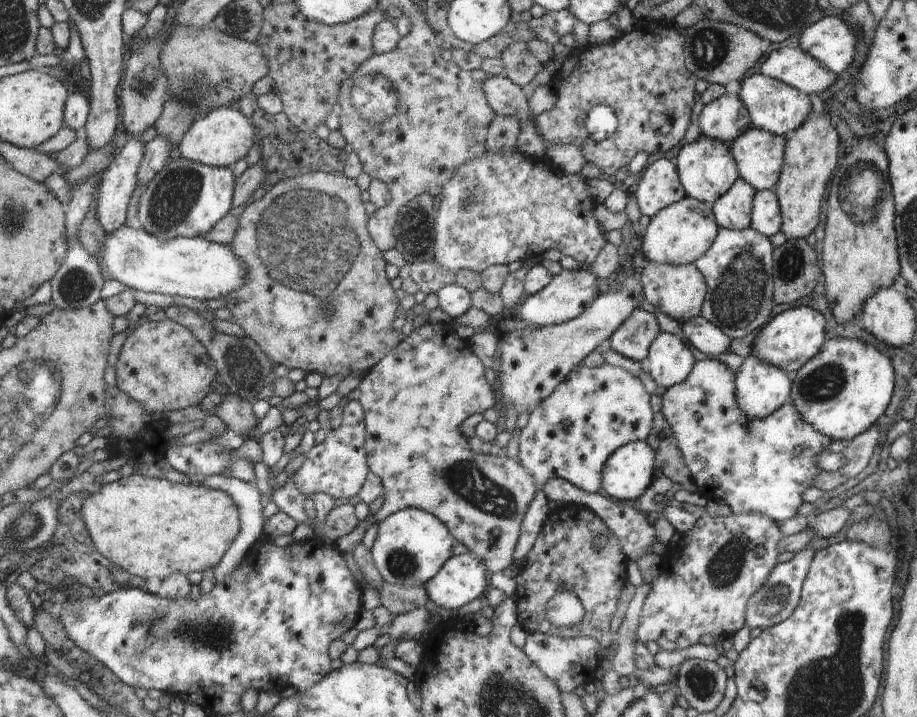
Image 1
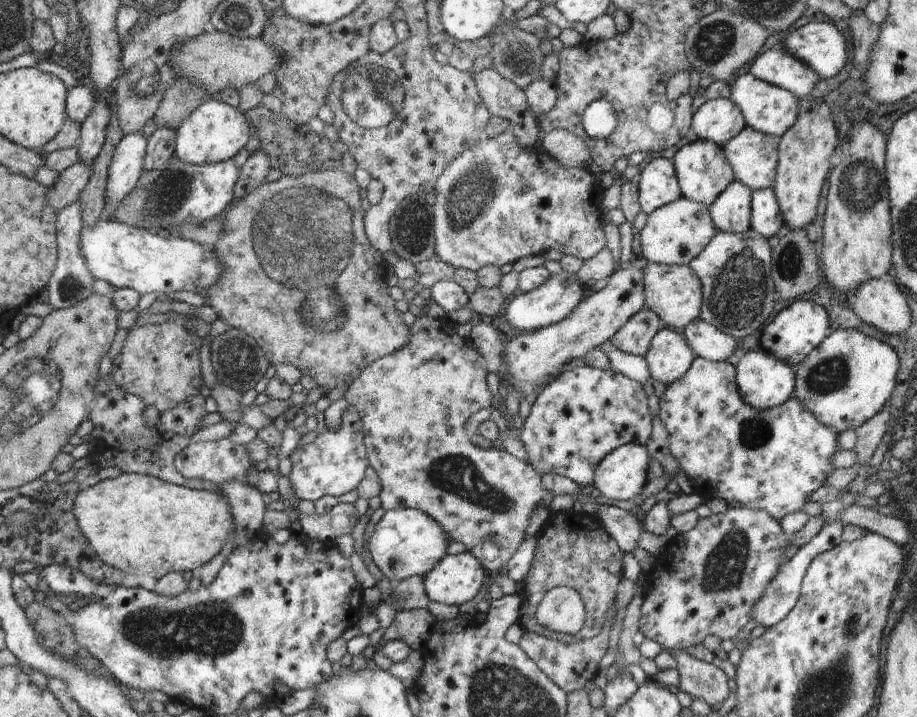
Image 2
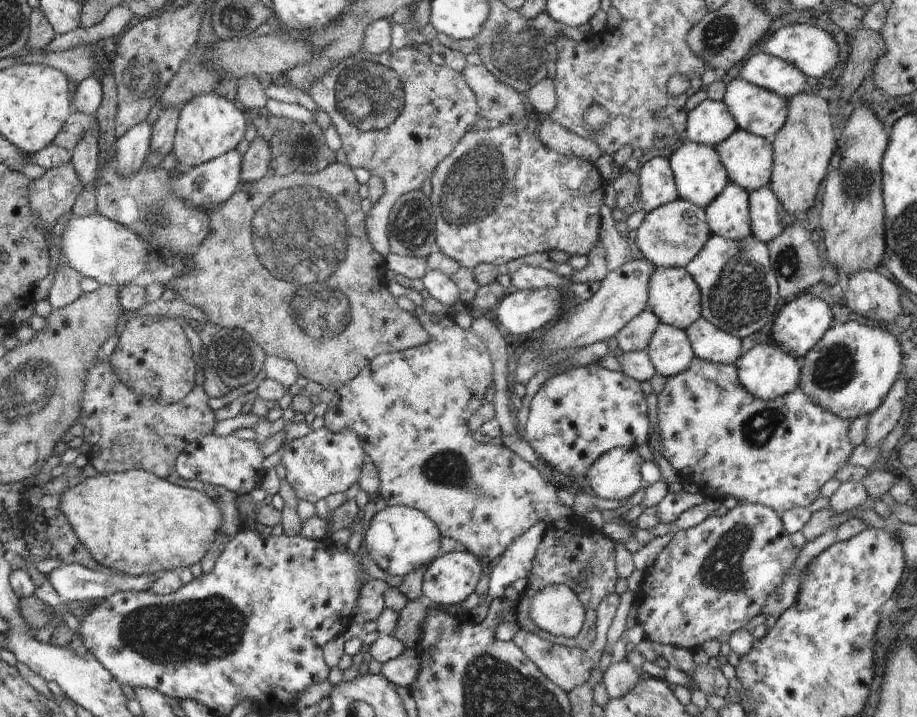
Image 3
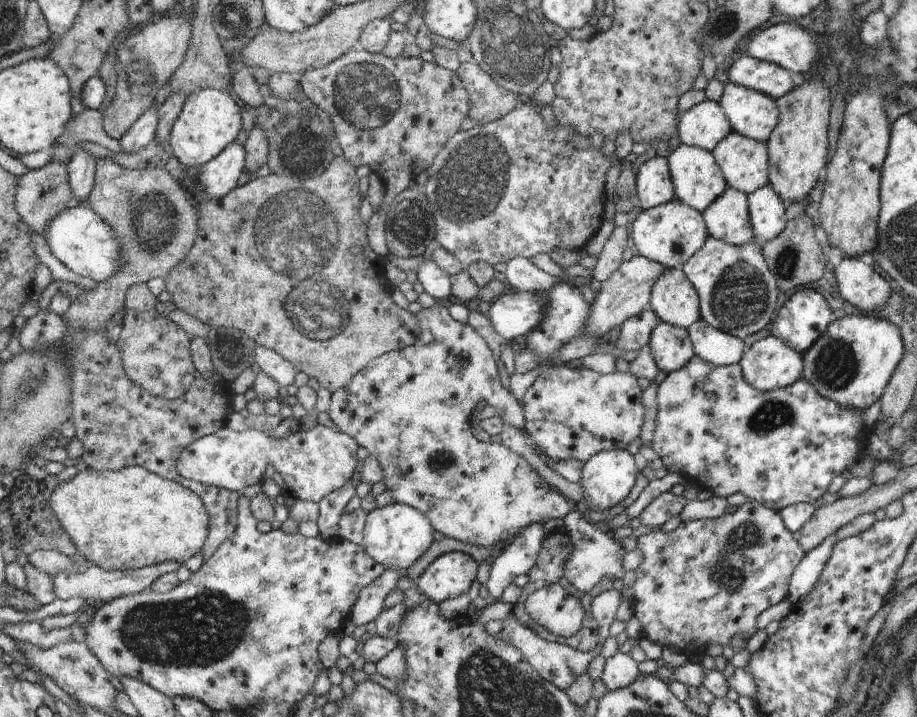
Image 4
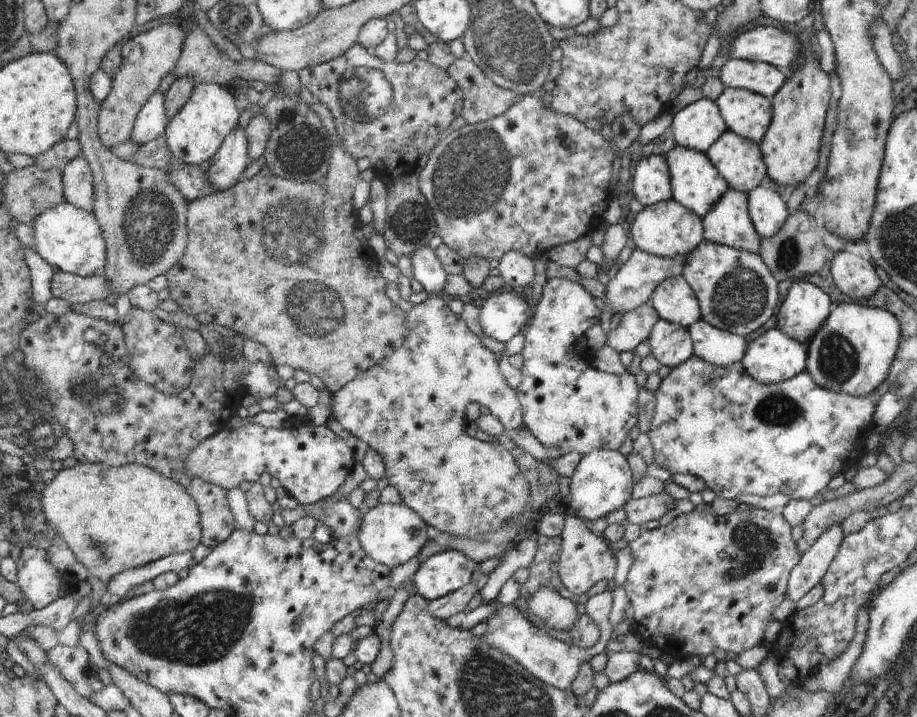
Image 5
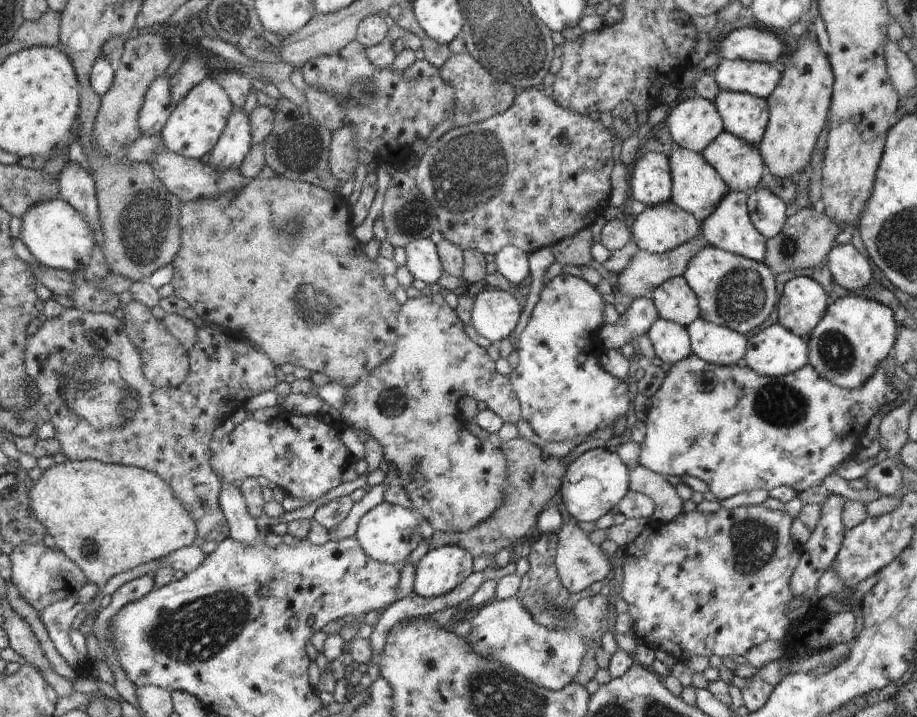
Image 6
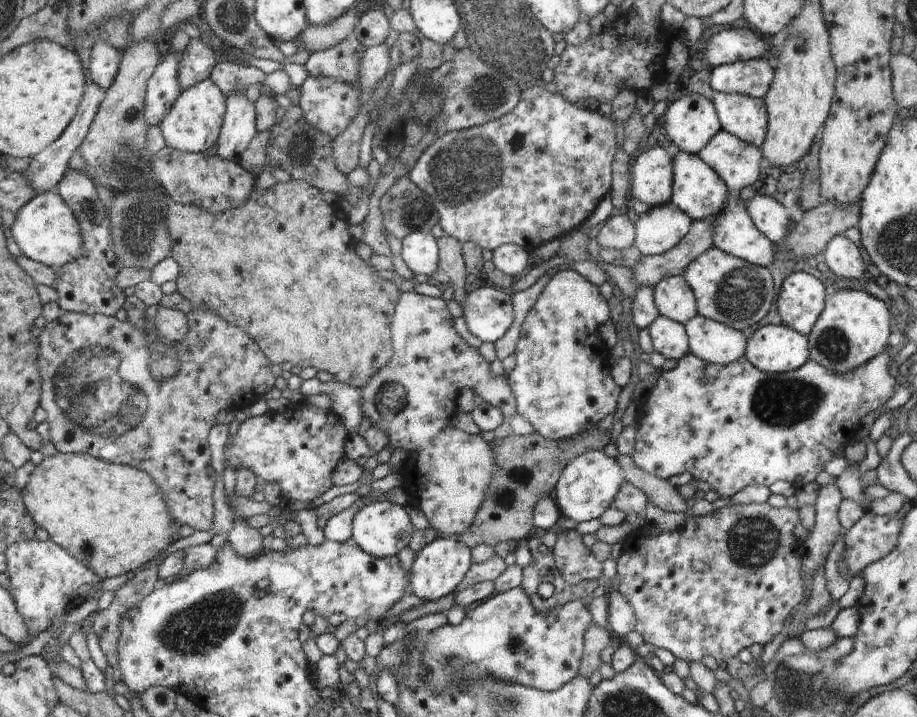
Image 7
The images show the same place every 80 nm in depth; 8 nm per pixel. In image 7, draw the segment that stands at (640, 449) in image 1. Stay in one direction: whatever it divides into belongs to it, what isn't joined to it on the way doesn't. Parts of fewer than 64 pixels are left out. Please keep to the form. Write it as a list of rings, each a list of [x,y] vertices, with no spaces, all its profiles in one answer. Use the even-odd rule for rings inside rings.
[[[587,450],[566,465],[551,497],[560,509],[562,518],[572,518],[578,523],[591,521],[599,519],[611,506],[624,481],[622,467],[614,457],[606,455],[604,451]]]

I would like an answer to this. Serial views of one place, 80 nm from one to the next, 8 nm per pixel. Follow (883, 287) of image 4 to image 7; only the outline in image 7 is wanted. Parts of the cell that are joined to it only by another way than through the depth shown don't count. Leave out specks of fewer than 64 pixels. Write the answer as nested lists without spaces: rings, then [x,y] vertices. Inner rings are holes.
[[[836,235],[823,250],[826,264],[839,279],[858,281],[865,276],[866,267],[860,248],[846,236]]]

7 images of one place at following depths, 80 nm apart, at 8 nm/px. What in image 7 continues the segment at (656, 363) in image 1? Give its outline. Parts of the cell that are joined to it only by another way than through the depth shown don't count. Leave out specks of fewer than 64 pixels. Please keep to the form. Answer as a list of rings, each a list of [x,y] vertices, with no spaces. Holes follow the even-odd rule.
[[[658,315],[648,326],[654,350],[670,360],[681,359],[689,354],[688,335],[685,326],[679,322]]]

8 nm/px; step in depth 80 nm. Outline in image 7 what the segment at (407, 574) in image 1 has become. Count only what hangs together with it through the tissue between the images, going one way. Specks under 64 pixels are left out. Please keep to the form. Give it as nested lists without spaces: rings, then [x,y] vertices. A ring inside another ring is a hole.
[[[374,501],[366,505],[356,514],[352,523],[352,538],[355,543],[364,552],[379,559],[397,556],[403,548],[409,547],[414,531],[414,526],[408,517],[408,508],[388,501]]]

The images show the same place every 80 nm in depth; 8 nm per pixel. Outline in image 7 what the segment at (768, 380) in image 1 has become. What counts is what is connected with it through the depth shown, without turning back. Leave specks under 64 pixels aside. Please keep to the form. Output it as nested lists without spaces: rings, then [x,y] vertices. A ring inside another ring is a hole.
[[[785,324],[760,327],[747,337],[745,357],[748,362],[769,374],[780,374],[800,368],[810,359],[806,335]]]

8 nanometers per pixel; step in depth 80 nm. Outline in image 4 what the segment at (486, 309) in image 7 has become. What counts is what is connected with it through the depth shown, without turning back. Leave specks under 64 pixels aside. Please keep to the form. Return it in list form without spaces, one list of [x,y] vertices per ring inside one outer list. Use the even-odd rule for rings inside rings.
[[[509,289],[492,302],[486,317],[494,330],[509,343],[522,341],[526,334],[540,324],[546,303],[544,293]]]

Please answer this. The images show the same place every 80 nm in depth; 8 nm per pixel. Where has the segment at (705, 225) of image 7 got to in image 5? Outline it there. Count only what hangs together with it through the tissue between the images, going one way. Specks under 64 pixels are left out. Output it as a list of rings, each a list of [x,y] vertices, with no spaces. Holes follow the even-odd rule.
[[[636,248],[633,250],[631,257],[623,264],[618,272],[612,277],[608,285],[605,286],[606,297],[603,299],[604,304],[610,308],[612,314],[627,313],[643,304],[650,304],[654,289],[667,278],[682,275],[686,255],[674,258],[660,258],[649,255],[644,251]]]

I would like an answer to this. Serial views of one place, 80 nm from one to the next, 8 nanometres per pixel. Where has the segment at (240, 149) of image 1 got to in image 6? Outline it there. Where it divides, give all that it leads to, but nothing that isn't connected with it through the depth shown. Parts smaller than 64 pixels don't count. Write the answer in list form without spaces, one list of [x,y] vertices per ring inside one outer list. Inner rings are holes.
[[[206,76],[175,106],[160,136],[168,151],[198,160],[214,148],[234,108],[216,79]]]

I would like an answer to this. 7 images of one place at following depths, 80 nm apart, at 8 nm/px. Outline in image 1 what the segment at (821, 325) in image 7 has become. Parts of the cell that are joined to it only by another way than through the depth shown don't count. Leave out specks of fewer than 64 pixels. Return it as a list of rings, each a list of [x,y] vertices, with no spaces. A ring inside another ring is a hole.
[[[842,337],[827,338],[820,352],[791,376],[789,403],[794,405],[805,423],[810,423],[816,432],[827,436],[832,442],[834,440],[850,442],[855,436],[866,432],[876,424],[878,418],[886,412],[894,390],[894,372],[890,358],[886,358],[884,354],[880,354],[876,348],[864,341]]]

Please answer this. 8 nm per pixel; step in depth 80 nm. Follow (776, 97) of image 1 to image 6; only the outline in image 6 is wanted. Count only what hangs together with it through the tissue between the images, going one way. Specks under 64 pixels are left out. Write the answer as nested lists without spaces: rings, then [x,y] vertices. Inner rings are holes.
[[[722,91],[713,100],[726,131],[759,145],[769,121],[766,99],[748,93]]]

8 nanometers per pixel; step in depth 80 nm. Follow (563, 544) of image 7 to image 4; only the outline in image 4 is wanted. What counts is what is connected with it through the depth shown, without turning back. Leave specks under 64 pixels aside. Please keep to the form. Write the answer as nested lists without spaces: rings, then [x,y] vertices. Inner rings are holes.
[[[580,510],[570,511],[563,521],[565,532],[573,544],[573,553],[564,567],[564,576],[570,582],[573,593],[592,591],[602,577],[610,577],[612,580],[623,578],[625,571],[622,559],[626,550],[618,539],[601,526],[593,525],[587,521]]]

